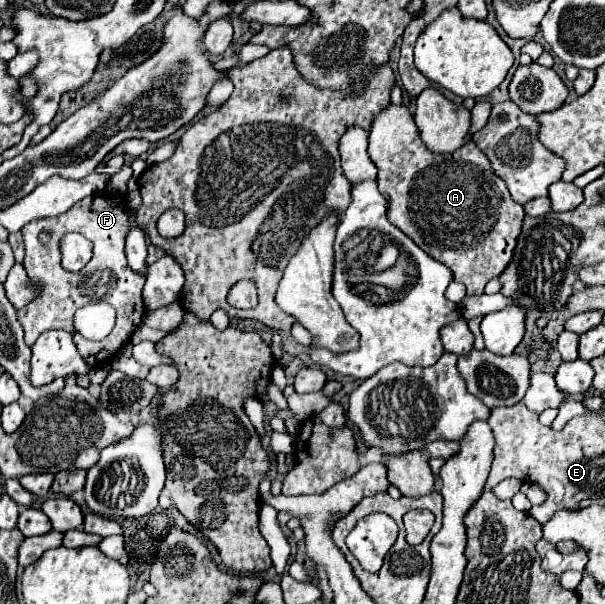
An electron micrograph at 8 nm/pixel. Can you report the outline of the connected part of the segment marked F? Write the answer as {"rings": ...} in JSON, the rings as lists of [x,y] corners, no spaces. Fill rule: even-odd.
{"rings":[[[102,190],[98,194],[86,196],[82,202],[74,204],[62,216],[44,218],[42,222],[32,222],[30,226],[22,228],[24,244],[26,244],[26,258],[22,266],[30,274],[30,278],[34,278],[34,282],[42,282],[40,298],[30,302],[22,310],[18,310],[18,320],[26,332],[28,346],[32,346],[36,338],[50,328],[74,332],[74,324],[72,324],[74,310],[84,304],[96,302],[96,300],[110,302],[118,310],[118,316],[116,316],[114,330],[108,334],[108,338],[100,342],[90,342],[90,340],[84,340],[80,334],[74,334],[74,344],[78,346],[78,352],[86,358],[86,362],[92,368],[100,366],[106,360],[110,362],[110,358],[118,352],[118,348],[122,348],[130,340],[130,336],[142,324],[142,316],[146,312],[144,302],[142,302],[142,286],[146,280],[144,276],[138,278],[138,274],[130,270],[126,262],[126,254],[124,254],[126,234],[130,232],[132,222],[136,222],[134,214],[136,210],[126,204],[126,194],[112,194],[110,190]],[[40,232],[48,232],[50,240],[42,244],[38,238]],[[66,232],[78,232],[94,244],[92,260],[78,274],[66,272],[58,262],[60,260],[58,242]]]}

